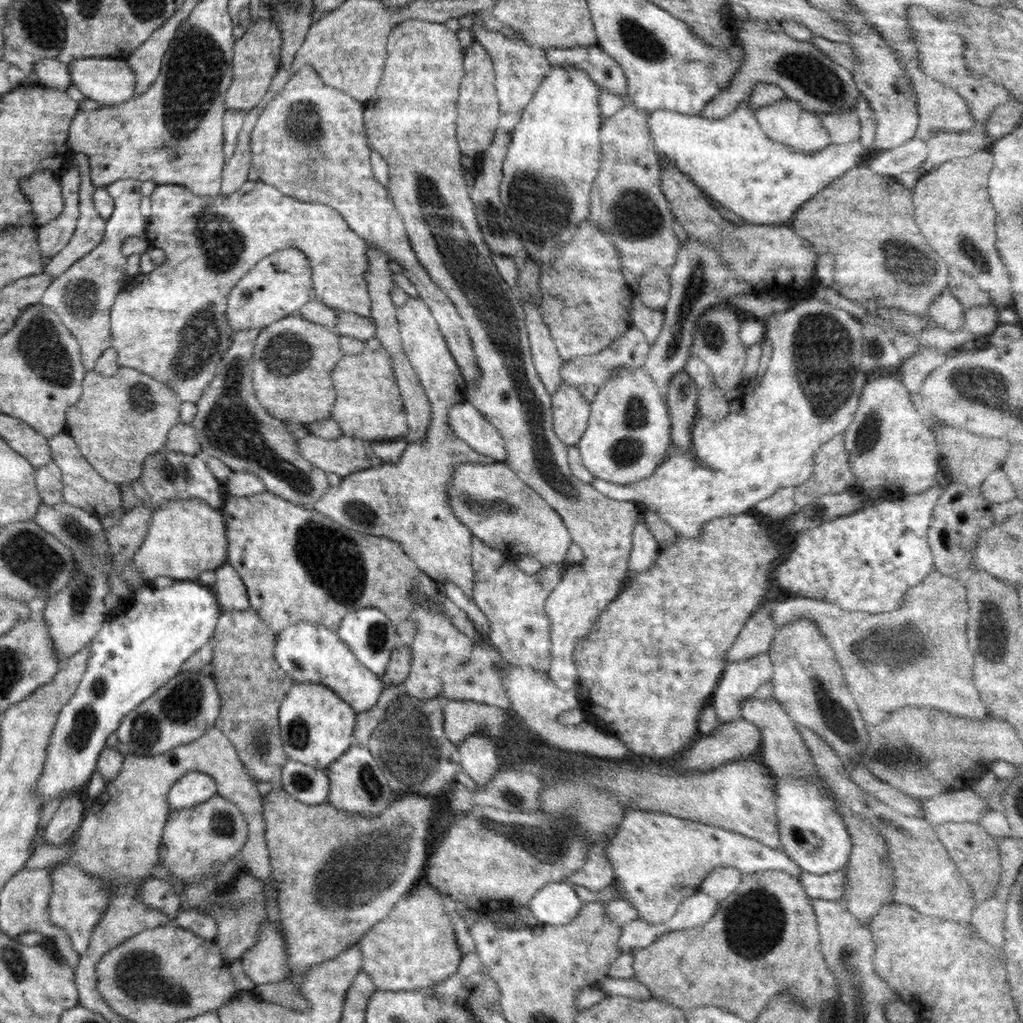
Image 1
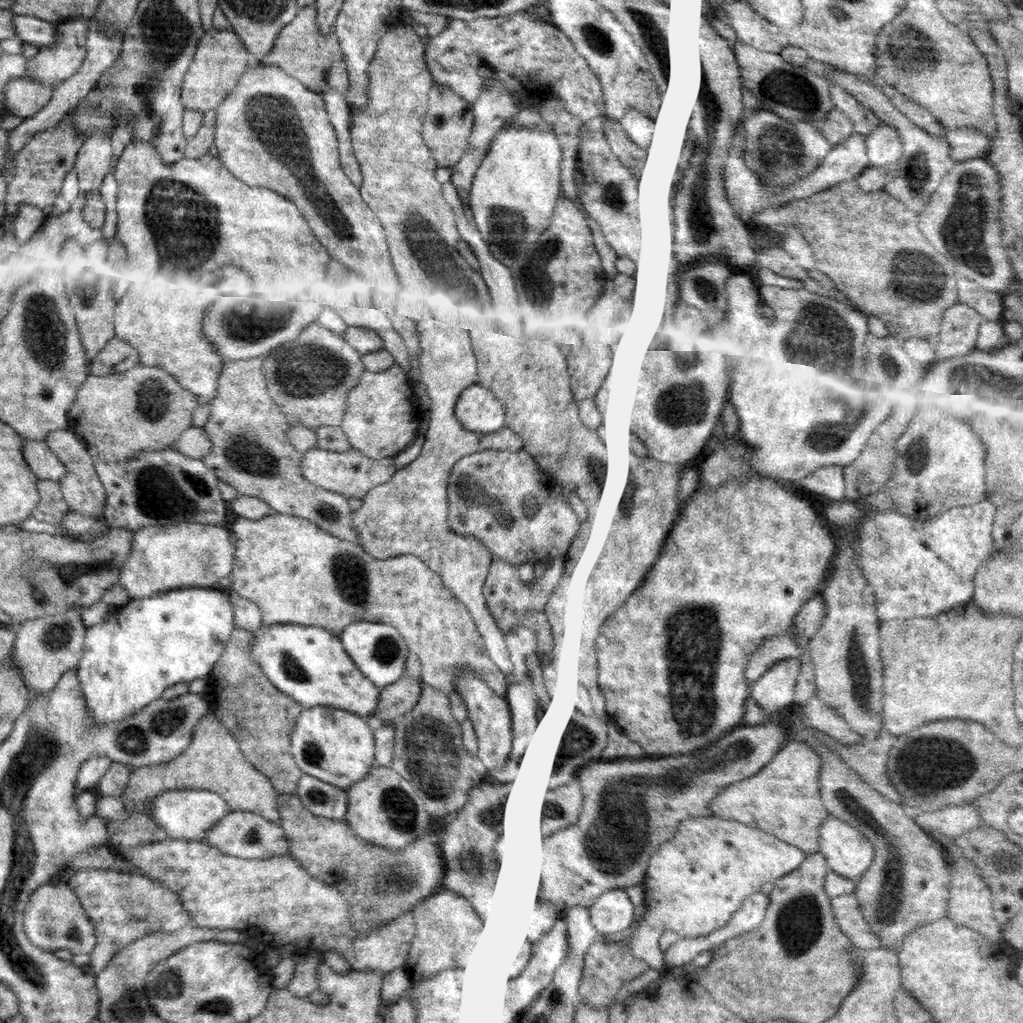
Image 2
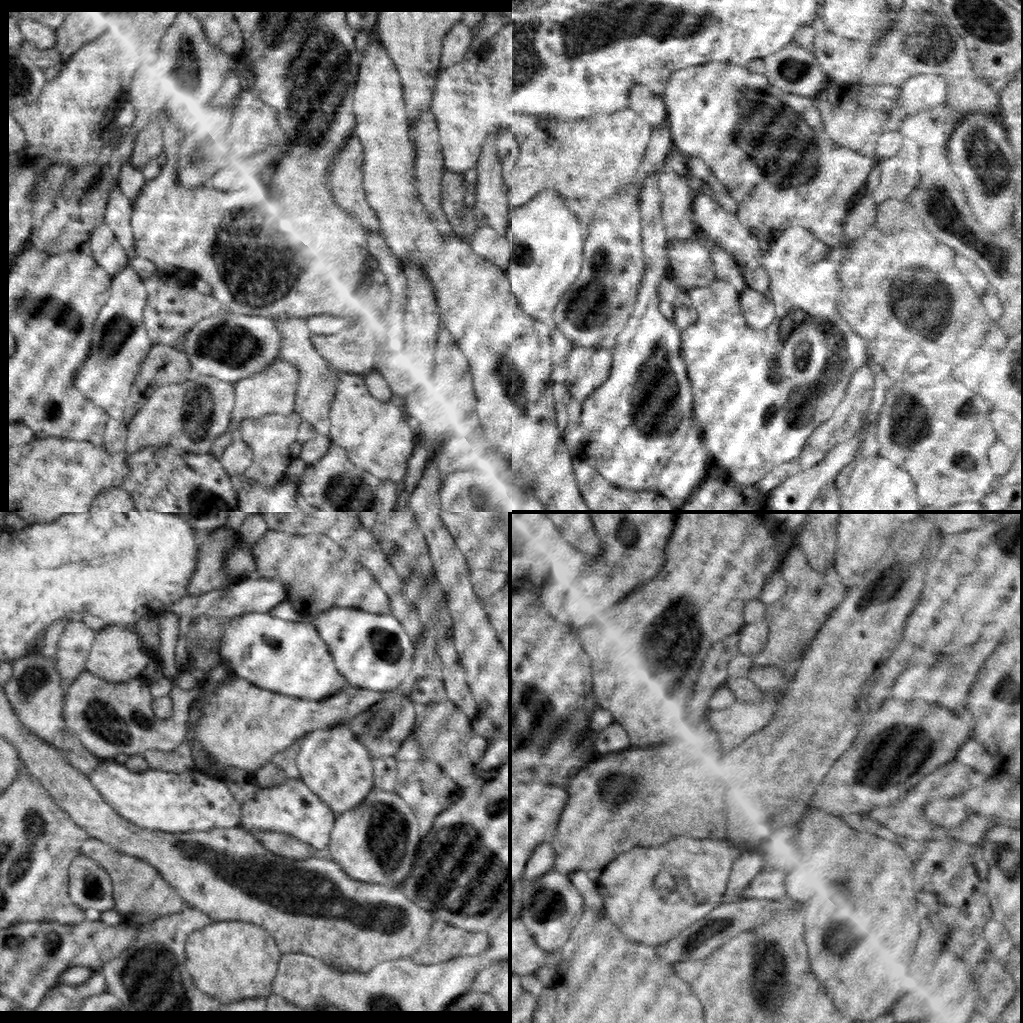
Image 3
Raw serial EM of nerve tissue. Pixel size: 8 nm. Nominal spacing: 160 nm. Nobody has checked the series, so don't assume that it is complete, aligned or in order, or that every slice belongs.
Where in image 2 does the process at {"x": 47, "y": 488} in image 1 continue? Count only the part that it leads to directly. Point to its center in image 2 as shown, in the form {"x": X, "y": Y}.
{"x": 54, "y": 507}

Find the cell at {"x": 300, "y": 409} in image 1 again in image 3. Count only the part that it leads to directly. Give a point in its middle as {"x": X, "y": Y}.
{"x": 316, "y": 391}

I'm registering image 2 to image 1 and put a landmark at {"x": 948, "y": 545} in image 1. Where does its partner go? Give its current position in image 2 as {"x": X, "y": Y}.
{"x": 1000, "y": 555}

